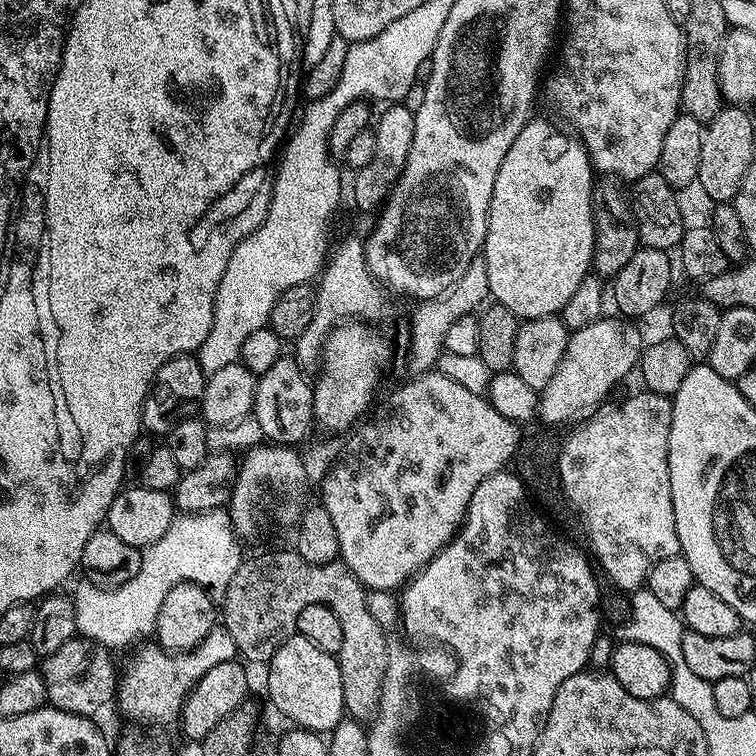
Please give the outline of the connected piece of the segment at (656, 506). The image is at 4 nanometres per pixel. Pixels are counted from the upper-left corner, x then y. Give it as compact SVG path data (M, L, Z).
M639 390L640 392L636 392L633 396L628 396L625 398L621 404L612 404L613 402L605 403L603 406L597 407L595 411L591 413L592 416L589 418L585 424L580 424L576 429L573 430L572 433L568 436L568 441L563 441L561 450L560 450L560 460L561 460L561 476L562 482L560 486L564 487L567 493L571 493L573 500L576 500L577 504L580 505L580 508L584 509L584 517L592 524L592 532L595 533L595 539L590 543L590 548L596 551L595 559L598 561L600 559L600 564L604 567L604 572L609 576L610 579L613 580L614 583L617 584L618 587L621 588L625 594L631 594L637 590L643 589L645 587L648 571L652 569L658 562L662 562L662 558L670 558L671 556L677 555L680 551L680 543L678 542L678 534L676 533L676 527L674 526L674 502L672 501L672 495L670 494L670 470L668 469L668 439L670 438L670 422L672 421L672 401L669 397L663 396L662 394L654 394L653 392L649 392L647 390Z

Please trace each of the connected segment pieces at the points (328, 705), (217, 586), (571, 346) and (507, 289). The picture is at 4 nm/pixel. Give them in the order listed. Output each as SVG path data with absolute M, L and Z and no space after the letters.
M299 634L292 636L273 654L267 661L268 668L268 696L272 704L285 716L289 725L297 728L305 728L311 732L321 734L331 733L334 726L338 726L340 720L345 719L344 699L342 698L342 674L340 673L340 661L333 653L326 650L318 650L306 638Z
M227 511L177 515L170 522L170 530L166 530L158 542L141 551L142 566L138 566L138 574L134 574L130 582L122 582L116 588L95 582L83 582L77 586L73 597L77 633L109 650L147 641L156 631L158 609L174 586L194 582L211 592L213 597L223 597L242 559L239 546Z
M601 318L582 326L582 330L571 333L568 337L568 348L564 352L554 378L545 386L538 396L538 416L548 424L560 424L571 416L579 414L583 408L595 409L609 399L612 387L619 380L628 376L628 371L640 363L640 354L646 340L640 337L635 323L624 318L607 320Z
M529 119L518 138L514 138L514 146L506 150L502 166L498 166L482 249L491 299L524 320L559 314L566 302L570 302L574 290L578 290L582 278L590 275L594 250L594 169L588 152L575 135L567 136L558 125L536 119Z

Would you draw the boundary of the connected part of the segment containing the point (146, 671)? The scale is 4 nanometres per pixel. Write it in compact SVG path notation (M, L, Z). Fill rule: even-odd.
M155 642L145 643L143 646L135 649L136 657L129 662L128 665L123 665L122 676L128 680L132 680L135 676L141 676L144 679L144 696L124 696L119 697L120 708L129 716L129 721L139 722L144 726L156 726L152 724L172 724L175 725L180 718L180 711L184 705L184 700L190 694L190 690L198 682L198 678L202 678L202 674L206 674L206 670L211 670L216 664L216 660L212 658L206 658L205 660L196 661L191 651L186 652L167 652L165 648L161 648L159 644Z

